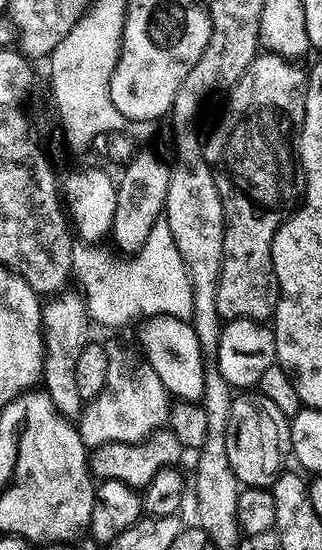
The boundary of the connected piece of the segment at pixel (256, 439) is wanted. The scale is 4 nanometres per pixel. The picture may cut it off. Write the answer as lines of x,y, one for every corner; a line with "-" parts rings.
251,391
244,397
236,396
231,402
231,418
227,420
227,454
233,467
235,477
243,487
267,487
274,482
280,473
284,472
283,460
289,457
291,443
291,424
288,414
273,403
273,399
265,399
257,391

